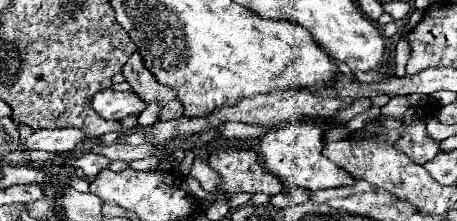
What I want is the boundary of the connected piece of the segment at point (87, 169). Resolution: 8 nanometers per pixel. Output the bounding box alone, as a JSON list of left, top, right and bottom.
[63,152,111,176]

